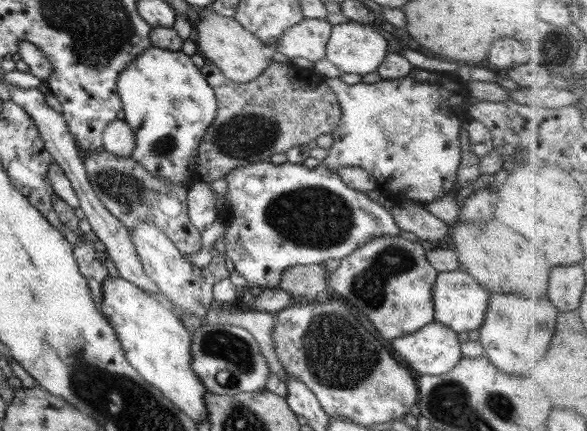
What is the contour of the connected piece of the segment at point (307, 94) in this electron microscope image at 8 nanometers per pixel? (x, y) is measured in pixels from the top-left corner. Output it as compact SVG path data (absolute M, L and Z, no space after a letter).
M272 61L261 76L245 84L237 84L225 78L219 67L211 62L206 62L200 69L205 80L213 87L217 101L216 117L209 123L197 147L196 174L200 182L209 183L224 178L234 168L267 161L273 154L308 145L321 134L332 133L340 123L342 108L337 95L325 84L326 77L315 73L311 68L305 69L293 63Z

